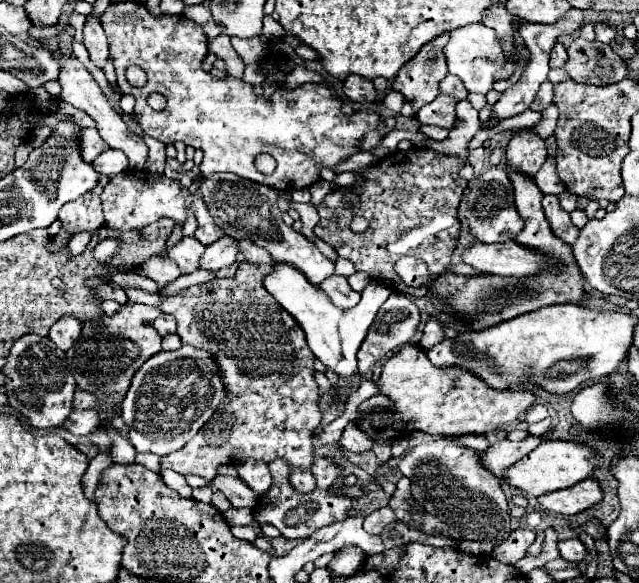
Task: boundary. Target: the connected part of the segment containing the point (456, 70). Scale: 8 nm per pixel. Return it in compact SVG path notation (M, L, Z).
M469 24L451 32L451 40L445 46L449 72L459 76L469 92L487 94L495 82L495 72L499 72L507 64L507 54L503 52L503 44L499 44L495 32L483 24Z

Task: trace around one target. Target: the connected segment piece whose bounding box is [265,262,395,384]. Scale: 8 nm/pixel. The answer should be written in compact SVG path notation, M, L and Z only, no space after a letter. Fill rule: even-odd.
M273 262L273 272L265 278L265 288L267 292L299 322L299 326L305 332L307 344L311 352L327 366L331 368L343 382L355 384L355 374L357 374L357 350L361 342L367 336L367 330L377 314L377 310L383 306L383 302L393 294L393 284L387 284L385 280L371 282L363 290L363 298L355 308L343 310L337 308L317 286L311 286L309 280L293 268L291 264L283 262Z

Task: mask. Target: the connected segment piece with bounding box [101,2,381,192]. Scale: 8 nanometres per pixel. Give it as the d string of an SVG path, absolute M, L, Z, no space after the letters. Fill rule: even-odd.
M117 2L109 4L109 8L101 16L103 30L109 38L109 48L111 48L111 58L115 60L115 72L117 72L117 84L123 90L123 94L131 94L135 98L135 114L139 116L141 128L145 134L161 140L163 144L173 144L177 140L191 144L193 148L203 150L203 162L201 162L201 172L203 176L211 176L215 172L233 172L241 178L261 182L269 188L275 188L279 192L285 190L303 190L315 184L321 178L321 168L331 168L335 170L339 162L347 160L349 156L359 152L359 144L363 136L381 124L381 116L371 110L361 110L355 112L353 116L347 116L341 112L343 100L333 96L327 86L323 84L303 84L299 88L293 88L287 92L287 88L279 88L271 96L271 106L267 106L263 96L257 96L253 92L253 86L247 84L245 80L237 78L213 78L211 74L201 70L201 61L208 54L208 38L189 18L179 16L165 16L157 14L153 16L141 2ZM129 64L137 64L147 72L147 84L143 88L135 88L127 82L125 70ZM151 92L159 92L167 98L165 110L157 112L147 104L147 96ZM267 152L277 160L277 168L271 176L261 174L255 164L253 156Z

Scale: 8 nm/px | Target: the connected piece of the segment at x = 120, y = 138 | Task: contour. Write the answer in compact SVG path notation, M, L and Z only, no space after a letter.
M63 56L63 62L61 62L61 74L59 74L59 82L61 82L61 100L75 106L75 108L81 108L85 110L95 122L97 122L97 130L101 134L101 138L111 146L111 148L117 148L117 150L123 150L125 156L129 158L129 168L133 170L143 170L147 158L149 158L149 148L145 146L145 142L141 140L141 136L137 136L135 132L131 132L127 128L127 124L121 120L121 116L109 106L107 98L103 96L99 84L93 80L93 76L89 74L89 70L81 64L81 62L73 62L71 56Z

